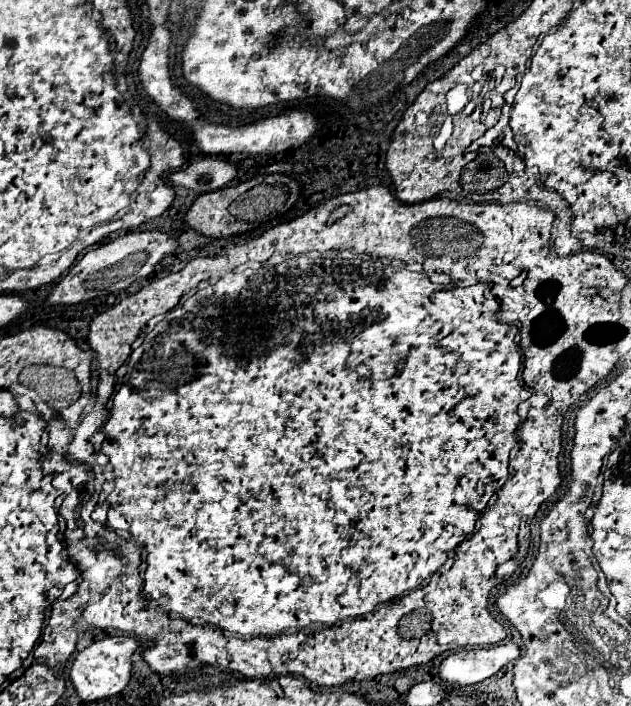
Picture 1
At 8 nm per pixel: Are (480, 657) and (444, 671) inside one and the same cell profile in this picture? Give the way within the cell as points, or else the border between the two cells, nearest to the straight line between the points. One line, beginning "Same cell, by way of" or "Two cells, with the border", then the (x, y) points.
Same cell, by way of (465, 667)

